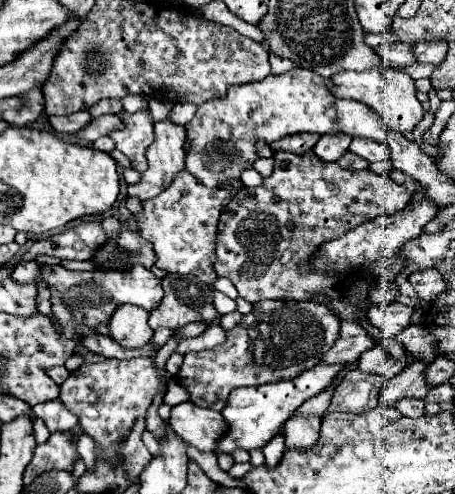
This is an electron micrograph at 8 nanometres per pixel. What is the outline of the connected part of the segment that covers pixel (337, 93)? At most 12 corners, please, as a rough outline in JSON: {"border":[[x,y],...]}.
{"border":[[398,69],[342,71],[334,97],[370,105],[412,131],[424,115],[414,79]]}

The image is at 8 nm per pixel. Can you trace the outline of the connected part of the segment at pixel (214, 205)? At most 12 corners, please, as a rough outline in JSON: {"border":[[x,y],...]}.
{"border":[[182,171],[136,215],[156,267],[214,273],[228,189]]}

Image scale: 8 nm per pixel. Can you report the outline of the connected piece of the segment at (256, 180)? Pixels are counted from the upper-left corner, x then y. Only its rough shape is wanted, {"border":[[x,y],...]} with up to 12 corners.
{"border":[[252,168],[242,172],[246,187],[262,185],[263,177]]}

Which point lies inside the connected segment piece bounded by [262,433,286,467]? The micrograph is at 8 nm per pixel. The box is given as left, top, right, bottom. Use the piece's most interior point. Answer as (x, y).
(273, 451)

